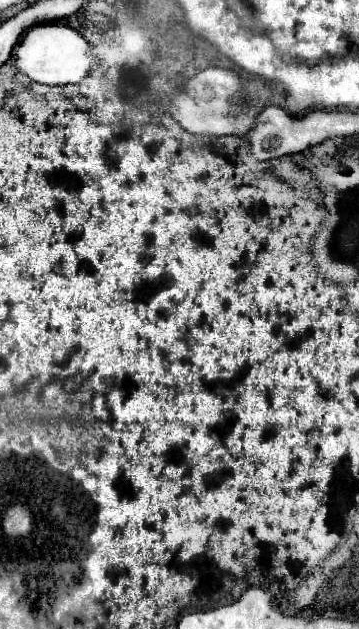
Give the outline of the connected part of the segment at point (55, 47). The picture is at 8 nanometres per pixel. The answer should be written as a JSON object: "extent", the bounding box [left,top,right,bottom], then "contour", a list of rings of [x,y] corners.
{"extent":[16,24,96,84],"contour":[[[40,24],[30,28],[16,48],[16,68],[40,84],[78,84],[88,76],[94,64],[96,56],[92,54],[92,44],[80,32],[68,26]]]}

